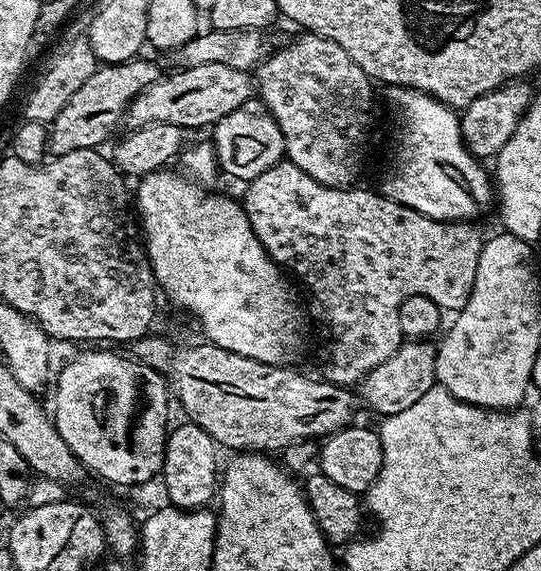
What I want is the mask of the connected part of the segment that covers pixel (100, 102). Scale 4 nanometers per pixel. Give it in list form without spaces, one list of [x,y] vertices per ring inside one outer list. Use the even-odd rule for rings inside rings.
[[[141,59],[125,60],[122,64],[101,64],[95,74],[91,74],[91,78],[87,78],[75,94],[71,94],[71,102],[67,102],[67,106],[63,106],[63,110],[59,110],[57,117],[48,125],[47,148],[54,157],[68,154],[71,150],[102,147],[101,143],[116,130],[117,123],[125,120],[129,103],[159,79],[156,66],[149,60]]]

